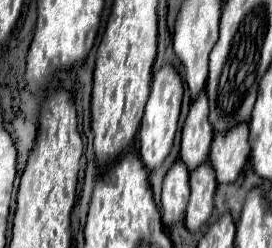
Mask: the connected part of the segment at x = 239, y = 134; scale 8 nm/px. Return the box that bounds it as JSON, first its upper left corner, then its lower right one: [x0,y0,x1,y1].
[208,123,248,183]

